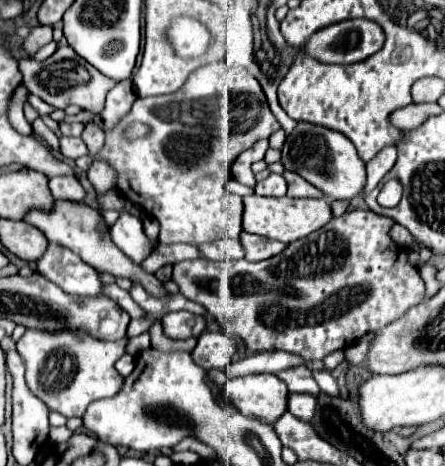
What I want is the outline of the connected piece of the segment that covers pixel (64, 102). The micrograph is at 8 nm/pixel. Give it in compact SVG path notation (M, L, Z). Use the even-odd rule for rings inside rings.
M59 46L57 52L43 62L37 62L33 58L23 58L19 60L19 70L23 74L23 84L27 86L27 90L55 108L67 108L69 104L77 104L83 110L97 114L105 106L107 92L115 86L115 80L101 76L87 60L75 54L71 46Z

